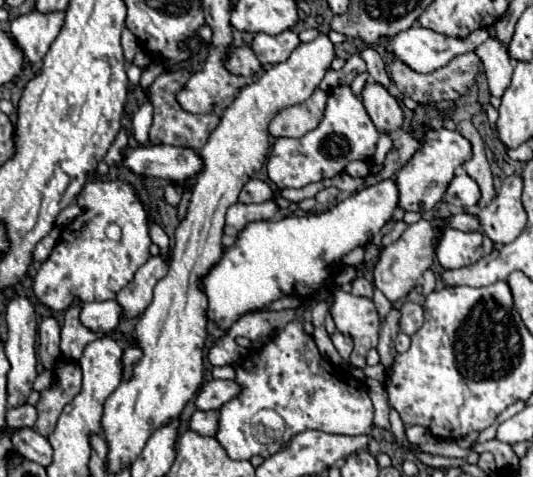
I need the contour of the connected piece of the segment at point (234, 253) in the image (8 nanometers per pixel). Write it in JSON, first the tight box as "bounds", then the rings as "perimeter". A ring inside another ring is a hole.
{"bounds":[203,178,397,330],"perimeter":[[[387,178],[343,198],[327,212],[249,224],[239,234],[235,246],[225,248],[223,258],[203,278],[203,288],[209,298],[207,316],[217,322],[219,328],[227,330],[233,320],[247,312],[261,310],[281,296],[291,294],[301,300],[313,298],[319,292],[321,280],[337,274],[339,266],[333,262],[355,246],[367,246],[393,216],[397,206],[397,182],[395,178]]]}

